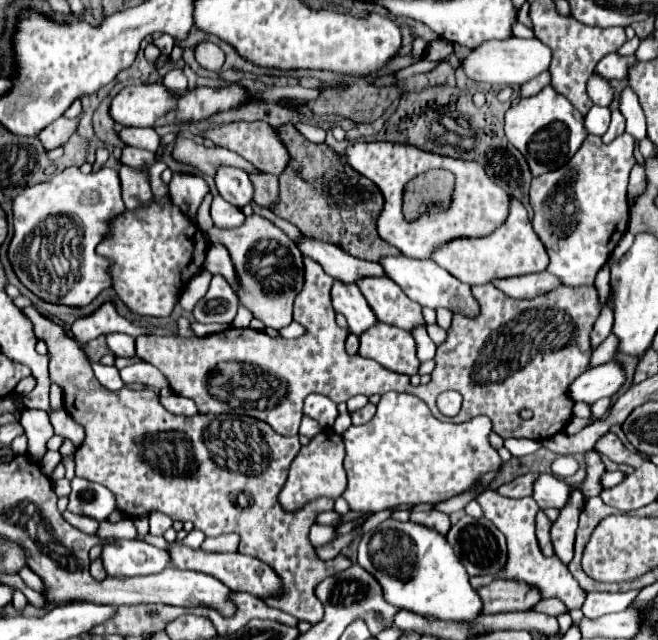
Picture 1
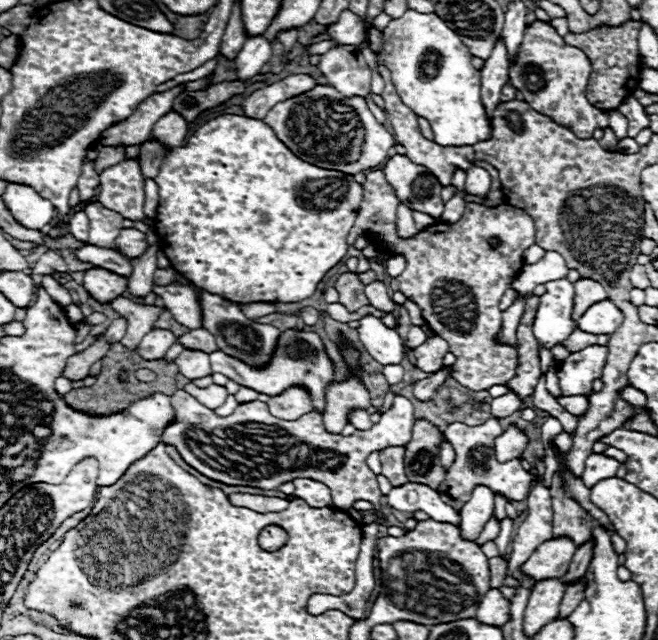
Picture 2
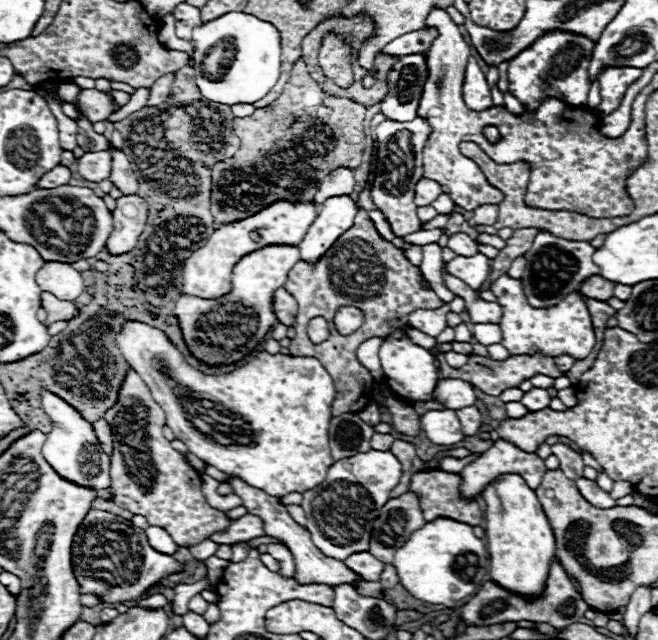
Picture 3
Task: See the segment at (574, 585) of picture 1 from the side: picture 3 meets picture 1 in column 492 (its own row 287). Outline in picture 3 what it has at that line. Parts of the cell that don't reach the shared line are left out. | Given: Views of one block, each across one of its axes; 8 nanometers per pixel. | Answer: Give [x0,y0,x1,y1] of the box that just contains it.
[490,274,596,360]

